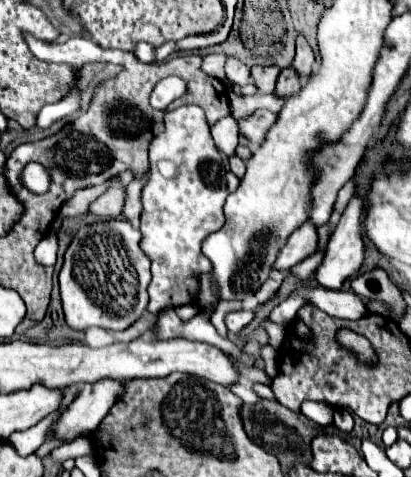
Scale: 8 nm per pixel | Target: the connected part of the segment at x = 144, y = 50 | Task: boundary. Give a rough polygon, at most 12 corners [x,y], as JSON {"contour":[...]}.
{"contour":[[152,44],[136,46],[134,54],[142,62],[156,62]]}

